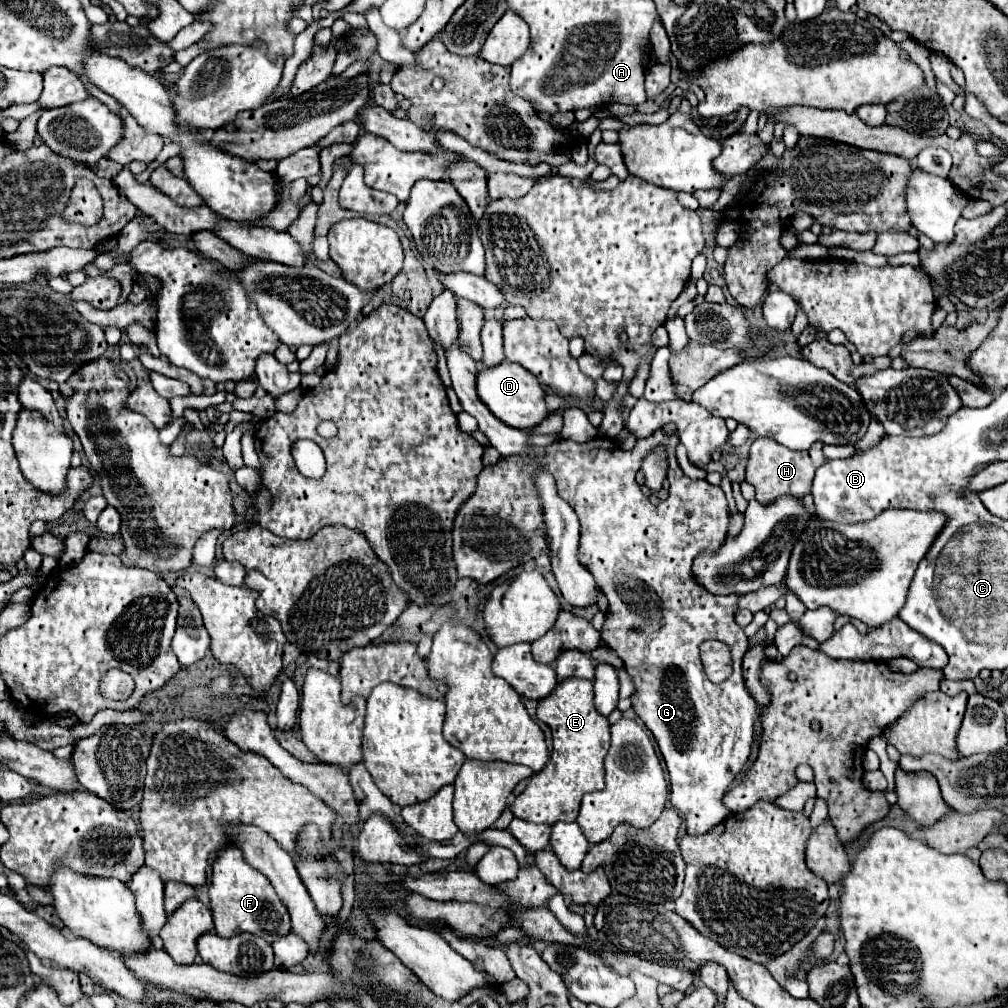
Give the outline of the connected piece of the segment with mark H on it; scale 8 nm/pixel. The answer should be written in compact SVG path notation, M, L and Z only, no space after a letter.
M755 437L749 449L749 459L747 459L747 475L745 481L751 483L757 491L757 501L759 503L771 503L783 493L791 493L795 497L803 497L811 489L811 481L815 475L815 469L825 463L825 457L821 453L823 443L815 443L813 447L805 451L791 451L777 441L769 437Z

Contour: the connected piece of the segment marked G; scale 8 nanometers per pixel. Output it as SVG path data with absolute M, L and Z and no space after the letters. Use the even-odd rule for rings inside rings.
M657 429L651 437L637 439L631 451L625 451L617 441L605 437L595 437L587 443L561 439L547 447L537 447L537 457L539 463L543 463L553 473L561 499L565 499L579 515L579 561L591 571L597 587L609 599L609 611L605 615L601 639L623 659L633 681L633 711L653 733L663 753L671 781L671 805L683 815L689 835L703 835L731 815L721 799L749 759L759 705L749 693L741 671L741 659L747 651L747 637L735 623L739 595L713 595L705 591L705 587L701 587L693 575L693 559L705 551L717 553L725 543L730 522L727 499L719 485L693 481L683 475L675 457L677 443L677 431L665 433L663 429ZM659 443L667 445L667 479L671 487L665 501L651 505L641 493L635 475L645 453ZM707 639L719 639L731 649L733 673L719 685L709 681L699 659L699 645Z

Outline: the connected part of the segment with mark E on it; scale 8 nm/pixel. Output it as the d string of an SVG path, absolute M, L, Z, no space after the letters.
M577 677L557 683L555 691L539 701L537 717L553 731L553 753L541 773L529 777L525 791L511 803L511 811L515 817L533 823L553 825L557 821L575 821L581 797L605 785L603 757L611 745L611 723L593 707L593 681Z

